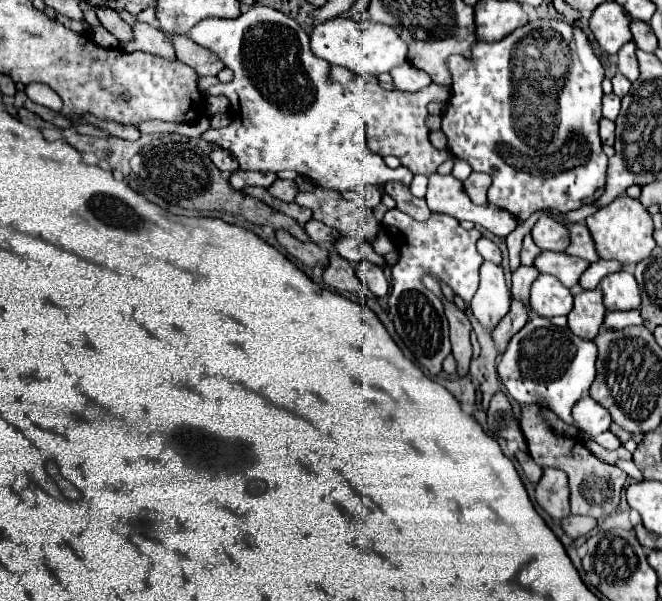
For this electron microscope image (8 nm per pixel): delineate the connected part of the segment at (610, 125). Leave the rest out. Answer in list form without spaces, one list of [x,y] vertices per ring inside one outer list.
[[[601,119],[599,127],[601,127],[601,131],[599,131],[601,141],[603,141],[605,145],[613,145],[613,139],[615,139],[615,123],[609,121],[609,119]]]

